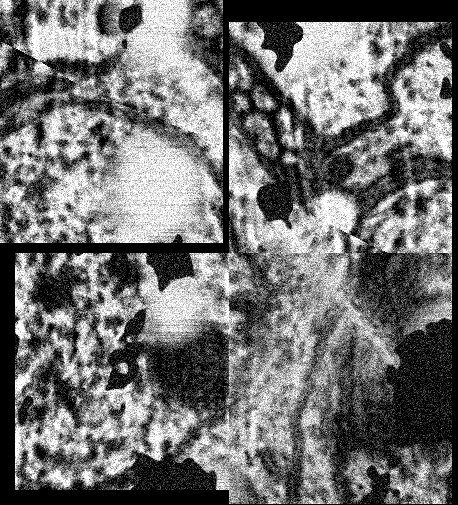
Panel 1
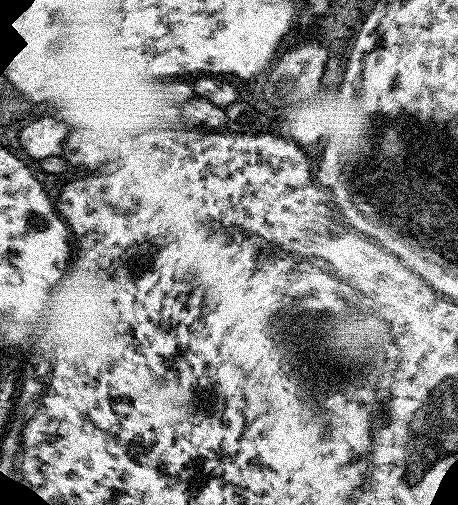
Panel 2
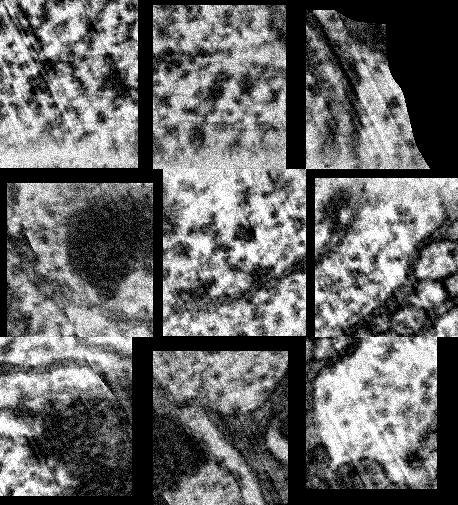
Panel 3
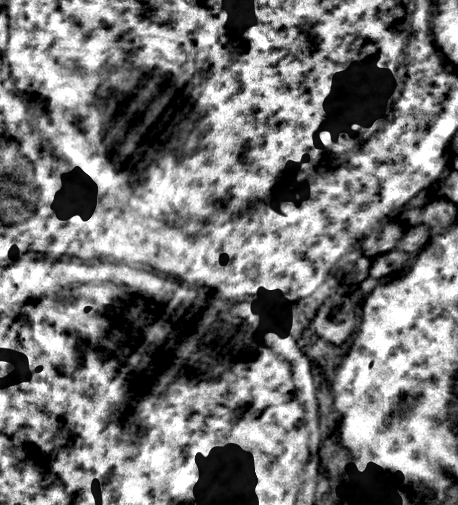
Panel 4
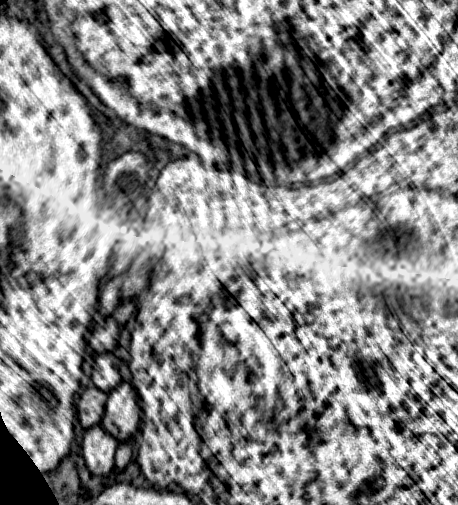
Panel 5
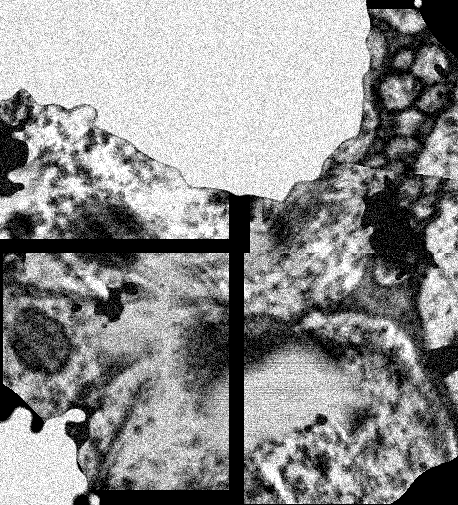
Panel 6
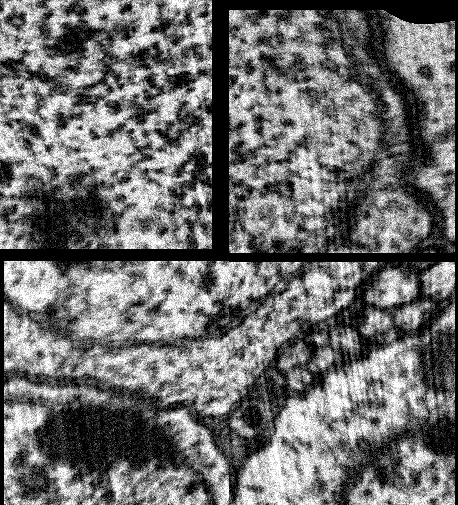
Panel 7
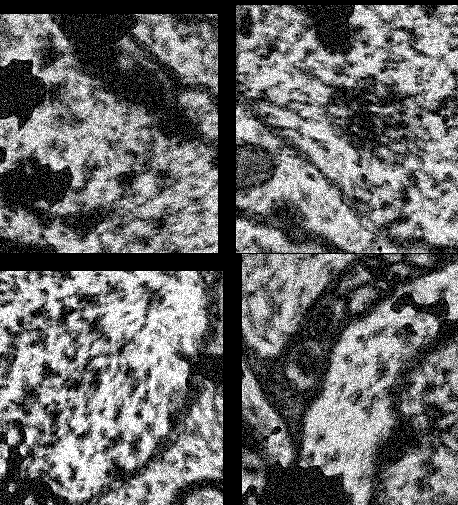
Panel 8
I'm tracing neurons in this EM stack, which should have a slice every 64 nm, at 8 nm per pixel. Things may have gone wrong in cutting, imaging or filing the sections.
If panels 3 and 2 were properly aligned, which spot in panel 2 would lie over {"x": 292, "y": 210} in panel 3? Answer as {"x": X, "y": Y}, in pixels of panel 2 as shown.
{"x": 172, "y": 282}

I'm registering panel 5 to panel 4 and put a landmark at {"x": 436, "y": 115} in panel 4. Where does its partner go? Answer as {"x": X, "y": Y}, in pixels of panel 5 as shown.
{"x": 167, "y": 427}

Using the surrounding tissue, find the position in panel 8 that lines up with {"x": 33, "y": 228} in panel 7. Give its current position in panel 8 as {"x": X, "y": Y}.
{"x": 345, "y": 126}

